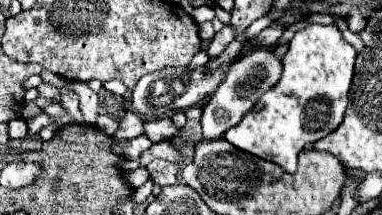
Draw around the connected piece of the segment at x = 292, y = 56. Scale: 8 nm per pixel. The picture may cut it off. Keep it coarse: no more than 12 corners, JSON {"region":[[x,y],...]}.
{"region":[[336,24],[290,40],[278,86],[224,138],[296,172],[348,106]]}

